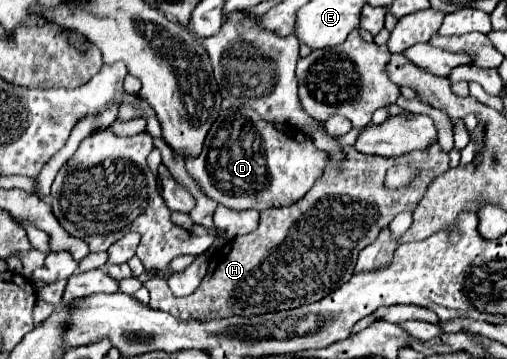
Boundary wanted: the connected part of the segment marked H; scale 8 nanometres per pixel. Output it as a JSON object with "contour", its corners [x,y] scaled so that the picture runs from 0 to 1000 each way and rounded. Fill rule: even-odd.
{"contour":[[[864,396],[781,440],[742,429],[722,435],[694,407],[679,407],[679,418],[686,446],[671,468],[647,457],[647,474],[639,474],[592,563],[517,585],[513,624],[497,652],[462,663],[438,696],[426,696],[414,713],[398,791],[375,825],[343,825],[327,774],[292,780],[288,802],[296,808],[296,852],[371,891],[450,886],[450,875],[521,875],[623,841],[686,786],[698,763],[710,696],[734,680],[781,596],[797,585],[813,591],[852,513],[852,496],[888,468],[884,423],[876,423]],[[789,451],[813,451],[832,479],[805,524],[761,529],[757,485],[769,462]]]}

